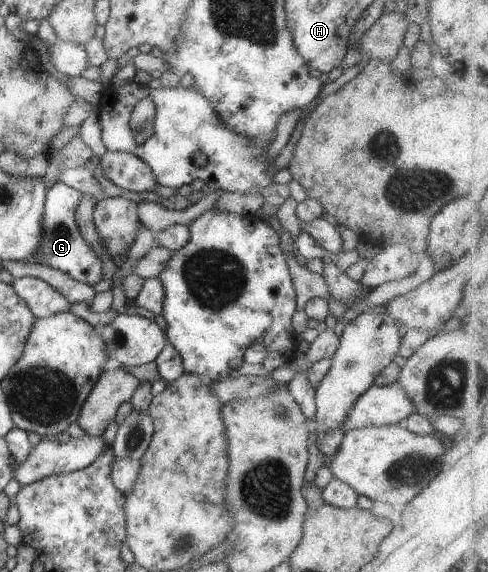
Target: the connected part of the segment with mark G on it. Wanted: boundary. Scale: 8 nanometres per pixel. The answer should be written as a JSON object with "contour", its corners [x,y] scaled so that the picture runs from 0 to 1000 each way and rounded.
{"contour":[[[127,318],[107,322],[92,334],[88,374],[84,383],[86,414],[76,439],[51,458],[78,458],[100,469],[125,474],[148,488],[189,500],[209,488],[209,465],[199,444],[170,418],[154,388],[154,362],[164,351],[166,337]]]}

